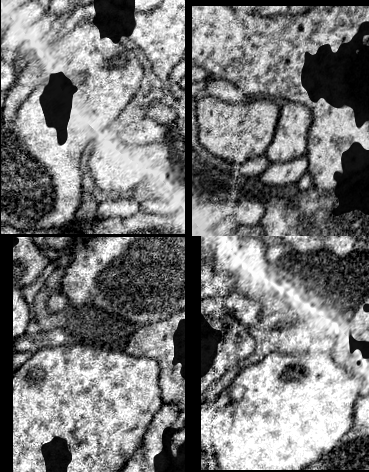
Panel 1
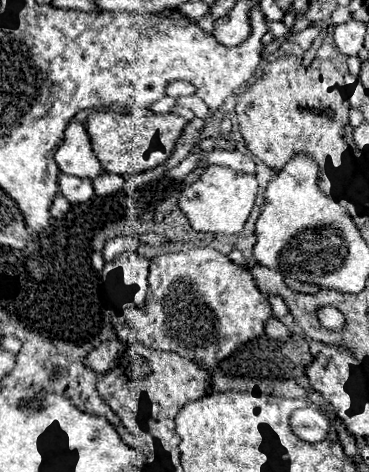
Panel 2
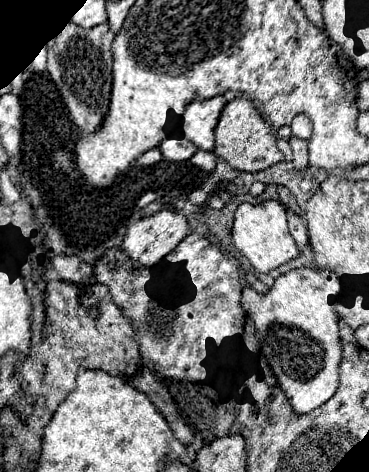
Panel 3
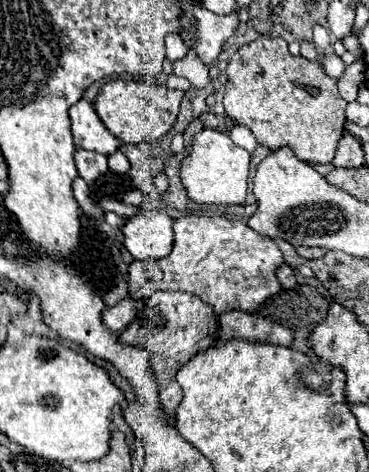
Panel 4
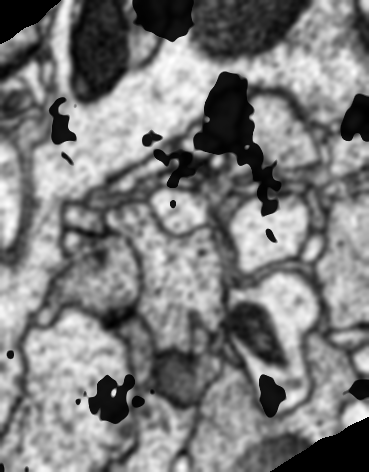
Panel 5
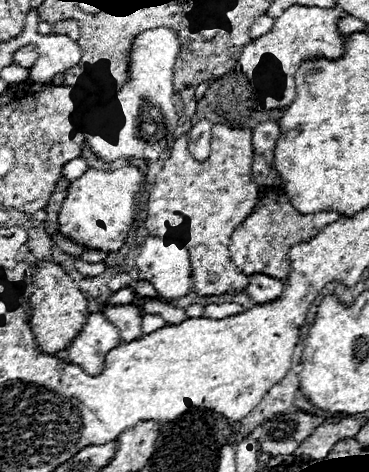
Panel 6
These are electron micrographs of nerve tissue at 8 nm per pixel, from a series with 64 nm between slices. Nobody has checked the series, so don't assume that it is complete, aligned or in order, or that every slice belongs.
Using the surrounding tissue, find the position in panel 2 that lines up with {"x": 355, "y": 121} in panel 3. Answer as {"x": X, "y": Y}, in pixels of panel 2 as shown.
{"x": 215, "y": 45}

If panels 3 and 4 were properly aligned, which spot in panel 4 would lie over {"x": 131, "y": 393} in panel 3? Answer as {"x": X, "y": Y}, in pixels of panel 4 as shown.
{"x": 228, "y": 351}

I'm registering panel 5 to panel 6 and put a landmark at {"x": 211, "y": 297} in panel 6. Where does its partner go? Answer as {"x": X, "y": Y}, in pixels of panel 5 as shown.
{"x": 130, "y": 197}

